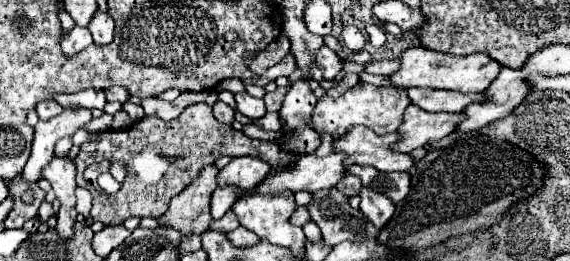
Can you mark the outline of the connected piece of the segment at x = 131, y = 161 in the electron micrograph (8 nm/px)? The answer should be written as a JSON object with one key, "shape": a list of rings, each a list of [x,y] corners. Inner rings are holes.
{"shape":[[[194,104],[188,106],[178,118],[164,122],[156,116],[144,116],[140,122],[134,122],[130,128],[124,130],[106,130],[98,134],[96,142],[86,142],[80,146],[76,156],[76,182],[84,186],[86,180],[82,172],[92,162],[116,162],[122,160],[128,166],[128,176],[118,194],[106,196],[98,190],[92,190],[92,210],[90,216],[104,226],[118,226],[128,216],[154,216],[160,218],[166,210],[170,200],[180,194],[200,172],[204,164],[216,162],[220,156],[241,157],[254,156],[264,160],[272,170],[276,168],[290,168],[298,160],[294,152],[284,152],[276,140],[254,140],[248,138],[244,132],[234,130],[228,124],[222,124],[214,118],[212,106],[208,104]]]}

